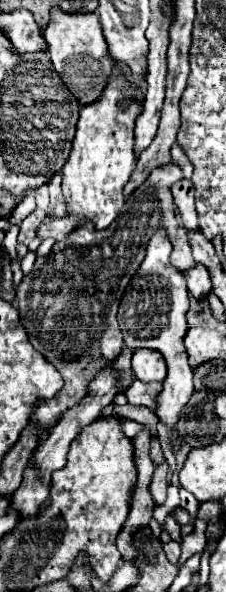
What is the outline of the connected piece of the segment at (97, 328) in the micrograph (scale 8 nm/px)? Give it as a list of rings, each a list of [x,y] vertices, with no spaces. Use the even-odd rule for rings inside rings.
[[[175,161],[151,169],[145,183],[127,197],[123,213],[111,227],[97,231],[91,221],[83,223],[69,237],[57,241],[47,257],[39,257],[33,271],[23,277],[17,287],[21,325],[25,327],[31,345],[55,365],[65,381],[59,393],[51,399],[41,399],[33,407],[29,427],[51,429],[63,411],[79,403],[91,377],[121,353],[123,339],[115,319],[117,307],[127,283],[145,257],[147,241],[157,233],[161,223],[173,245],[171,265],[179,271],[193,265],[187,233],[175,219],[175,203],[171,195],[171,185],[179,179],[183,179],[183,171]],[[77,289],[85,289],[85,297]]]

